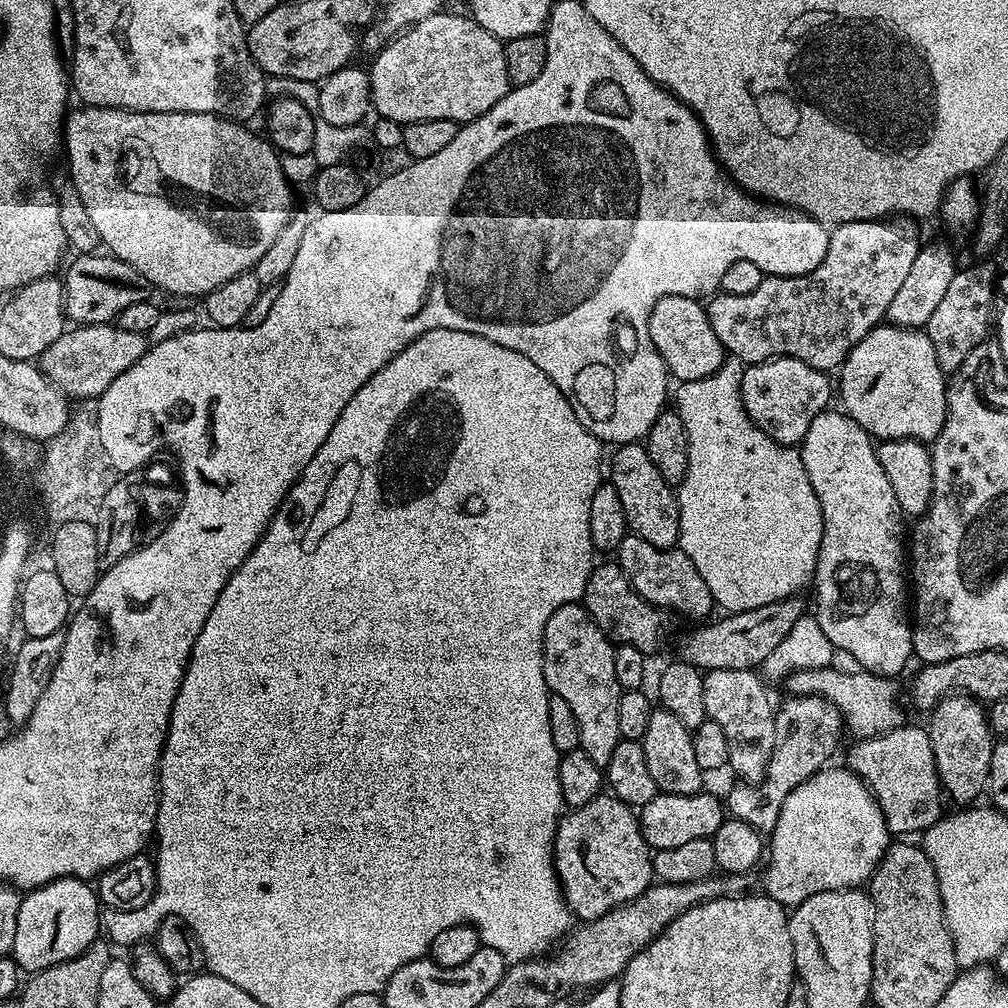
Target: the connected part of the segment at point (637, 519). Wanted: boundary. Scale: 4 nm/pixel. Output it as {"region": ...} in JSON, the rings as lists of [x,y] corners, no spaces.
{"region":[[[643,443],[622,444],[612,456],[610,483],[618,490],[622,510],[626,514],[629,533],[650,542],[655,548],[674,548],[680,543],[680,507],[673,485],[658,474],[658,466],[650,462],[650,454]]]}

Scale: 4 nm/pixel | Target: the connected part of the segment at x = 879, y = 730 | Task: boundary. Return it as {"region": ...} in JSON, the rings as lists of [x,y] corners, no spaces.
{"region":[[[836,666],[825,668],[798,669],[789,673],[786,677],[786,690],[788,696],[824,696],[832,704],[840,708],[840,714],[849,733],[853,732],[853,737],[867,738],[870,736],[881,736],[883,732],[889,732],[901,727],[905,723],[904,716],[900,713],[900,700],[896,697],[895,679],[887,676],[877,676],[874,672],[855,670],[856,672],[839,672]]]}

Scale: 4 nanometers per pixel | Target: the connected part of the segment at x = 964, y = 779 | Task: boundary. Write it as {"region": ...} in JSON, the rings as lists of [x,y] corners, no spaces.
{"region":[[[953,694],[939,700],[927,720],[926,731],[947,799],[949,796],[954,803],[964,804],[963,806],[979,801],[976,799],[979,798],[980,791],[989,787],[988,775],[994,743],[994,733],[988,725],[985,705],[967,694]]]}

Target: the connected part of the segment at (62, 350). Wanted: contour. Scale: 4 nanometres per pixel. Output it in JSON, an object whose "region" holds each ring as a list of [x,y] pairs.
{"region":[[[119,323],[82,324],[69,327],[39,357],[38,364],[45,376],[69,398],[77,396],[80,402],[92,402],[104,393],[106,386],[123,374],[146,354],[150,340],[143,332],[122,330]]]}

